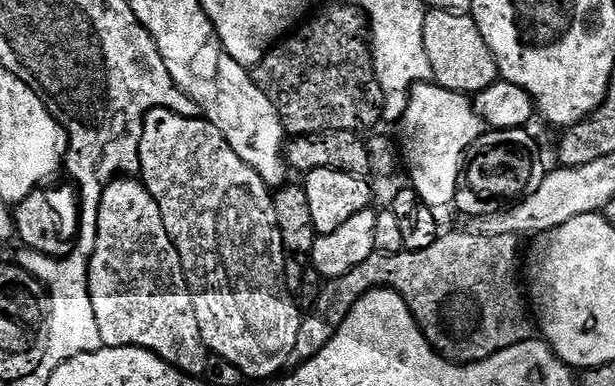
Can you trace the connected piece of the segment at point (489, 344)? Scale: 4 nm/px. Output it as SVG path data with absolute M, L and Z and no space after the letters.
M455 230L452 234L447 232L440 233L436 242L429 244L429 248L421 248L420 250L402 250L399 254L380 254L378 252L371 254L361 264L357 264L349 272L345 272L339 278L332 278L322 283L319 295L315 301L315 305L310 307L309 312L302 315L299 323L299 331L297 332L297 344L291 353L291 362L298 364L300 362L308 362L313 356L317 356L317 352L321 352L321 348L325 348L325 344L329 344L329 340L333 340L333 336L341 328L341 324L345 320L345 316L349 316L349 312L357 304L357 300L361 300L367 293L376 288L386 288L395 290L405 300L405 304L411 310L411 314L415 317L415 322L423 330L423 335L427 337L427 343L443 357L449 359L450 362L456 364L466 364L469 362L480 362L489 356L493 356L497 352L501 352L505 348L513 348L513 344L521 344L528 341L532 337L531 322L533 326L533 318L527 315L527 306L529 310L529 302L523 299L523 286L515 279L515 257L519 254L520 235L517 234L481 234L467 230Z

